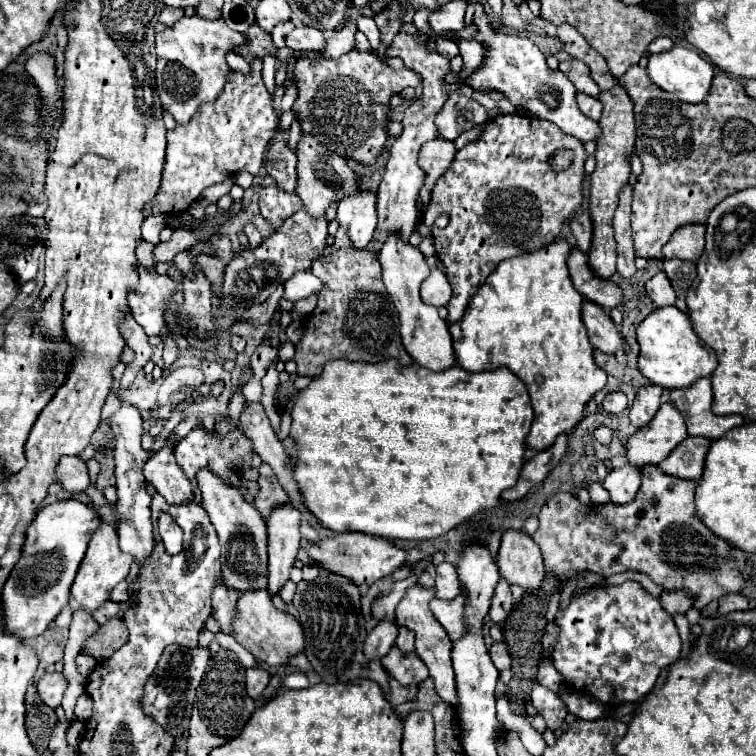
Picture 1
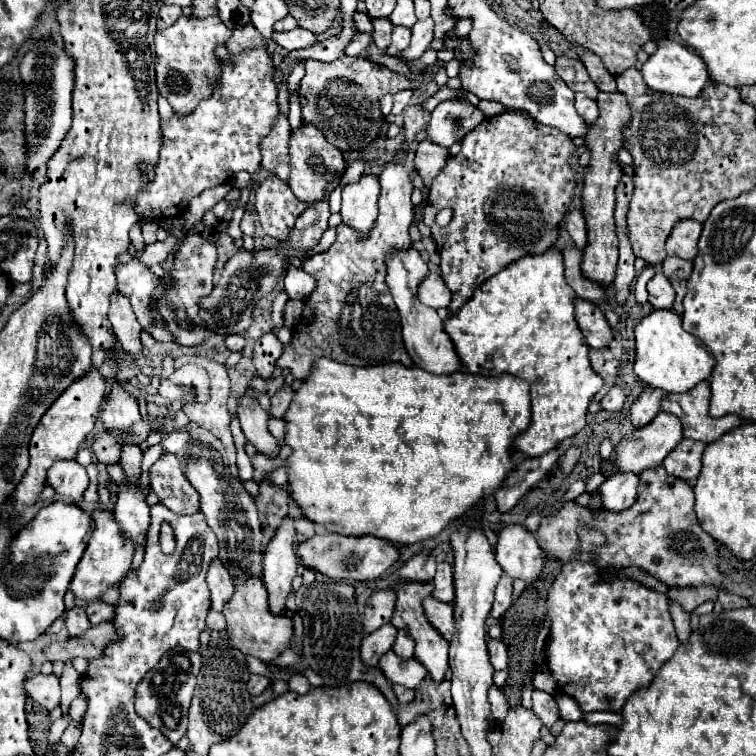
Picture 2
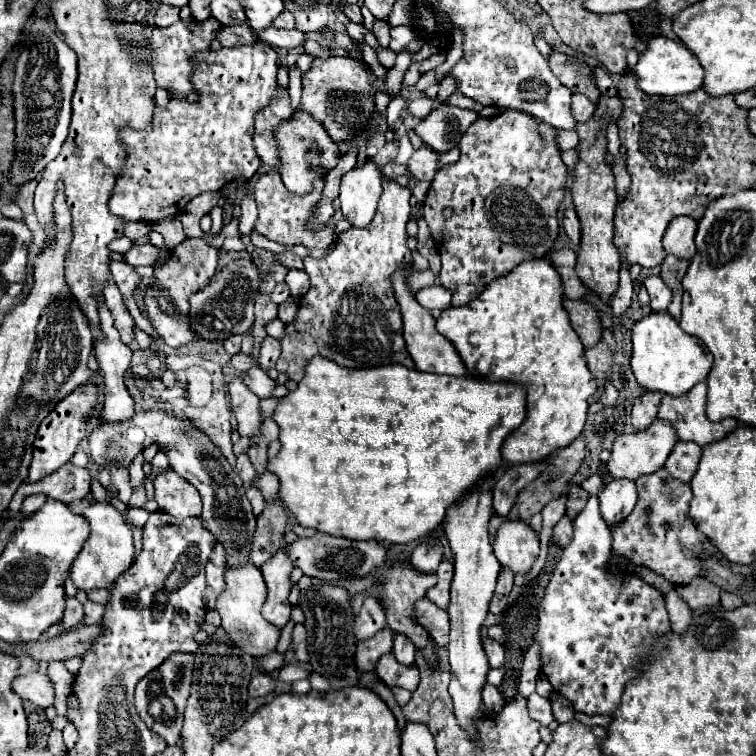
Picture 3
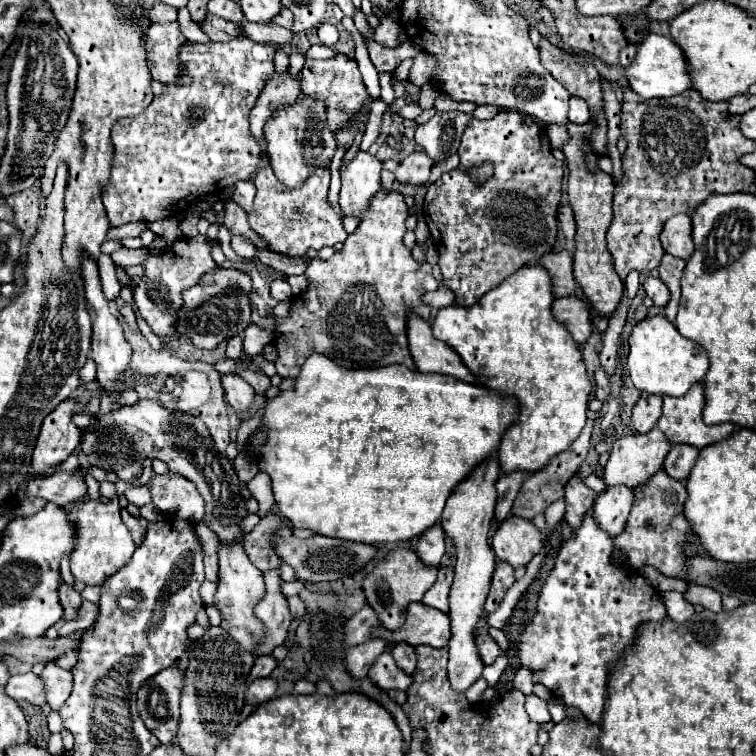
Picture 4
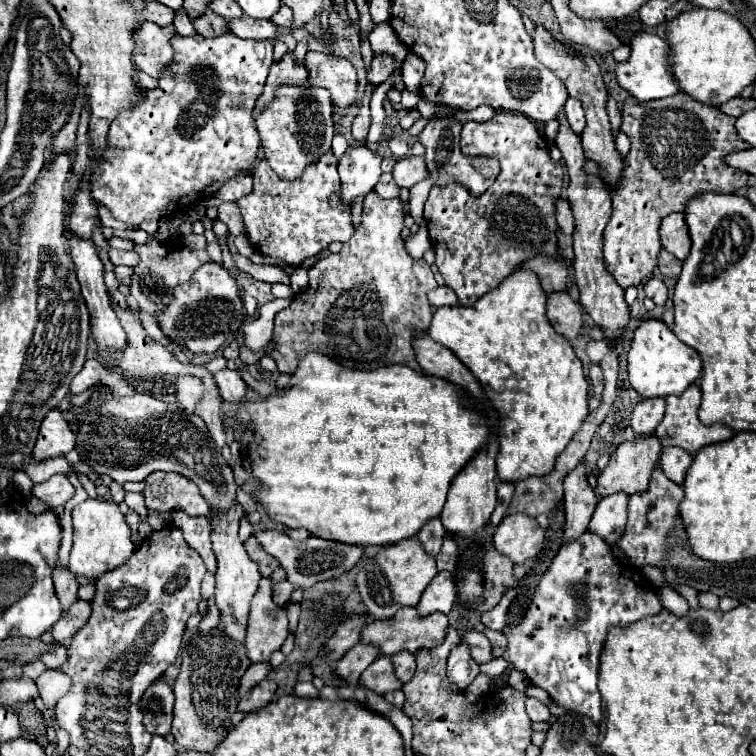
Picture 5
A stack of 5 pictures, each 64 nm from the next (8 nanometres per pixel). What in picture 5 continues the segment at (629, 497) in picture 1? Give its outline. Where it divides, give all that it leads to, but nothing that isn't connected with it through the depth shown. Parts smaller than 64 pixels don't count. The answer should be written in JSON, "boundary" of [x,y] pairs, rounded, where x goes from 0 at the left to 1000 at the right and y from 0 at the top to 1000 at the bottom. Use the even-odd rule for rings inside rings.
{"boundary":[[[823,651],[807,653],[791,664],[783,688],[778,693],[778,704],[788,704],[802,720],[812,722],[828,696],[828,677],[831,677],[831,656]]]}

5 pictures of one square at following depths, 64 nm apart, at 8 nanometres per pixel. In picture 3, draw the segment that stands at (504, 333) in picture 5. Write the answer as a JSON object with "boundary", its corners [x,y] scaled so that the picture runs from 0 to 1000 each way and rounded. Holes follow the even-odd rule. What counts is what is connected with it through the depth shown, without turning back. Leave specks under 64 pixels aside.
{"boundary":[[[714,341],[685,349],[677,362],[648,373],[619,405],[595,405],[577,423],[577,437],[601,455],[624,497],[632,500],[635,495],[635,500],[646,505],[696,511],[696,556],[664,587],[664,606],[669,614],[717,611],[733,595],[749,593],[772,569],[778,529],[788,519],[788,503],[775,484],[772,458],[751,426],[743,394],[743,376],[735,354]]]}

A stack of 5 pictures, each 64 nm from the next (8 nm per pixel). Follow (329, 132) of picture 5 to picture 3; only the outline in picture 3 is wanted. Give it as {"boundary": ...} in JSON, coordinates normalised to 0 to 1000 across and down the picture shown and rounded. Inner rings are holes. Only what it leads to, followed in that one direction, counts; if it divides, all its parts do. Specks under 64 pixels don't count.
{"boundary":[[[402,146],[386,148],[386,153],[381,159],[368,164],[365,169],[360,169],[360,177],[365,180],[365,190],[368,190],[368,201],[370,201],[368,230],[376,241],[376,246],[381,246],[381,251],[394,259],[410,254],[413,241],[421,233],[423,222],[439,222],[450,212],[447,190],[434,180],[434,175],[429,175],[429,167],[415,153],[407,153],[407,148],[402,148]]]}

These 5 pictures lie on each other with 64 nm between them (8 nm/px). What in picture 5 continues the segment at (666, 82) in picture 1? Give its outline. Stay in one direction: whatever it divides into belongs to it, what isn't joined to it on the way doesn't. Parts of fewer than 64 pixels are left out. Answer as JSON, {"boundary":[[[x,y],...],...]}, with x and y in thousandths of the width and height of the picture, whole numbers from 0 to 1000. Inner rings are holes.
{"boundary":[[[857,42],[841,45],[841,50],[836,50],[836,56],[833,56],[833,74],[831,74],[831,79],[815,85],[815,90],[812,90],[817,114],[825,116],[844,135],[884,130],[884,127],[899,122],[894,108],[892,108],[892,101],[889,101],[889,95],[884,90],[881,77],[884,77],[884,61],[881,61],[881,56],[873,48],[857,45]]]}

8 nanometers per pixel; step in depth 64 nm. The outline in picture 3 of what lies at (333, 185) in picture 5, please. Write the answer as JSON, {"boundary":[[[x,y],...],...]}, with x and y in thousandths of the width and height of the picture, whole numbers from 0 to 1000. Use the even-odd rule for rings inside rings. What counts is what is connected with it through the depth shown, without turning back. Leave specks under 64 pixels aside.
{"boundary":[[[365,225],[349,228],[341,235],[339,246],[336,246],[339,270],[341,270],[341,294],[339,294],[336,304],[349,310],[354,317],[376,323],[378,328],[399,323],[405,328],[423,328],[423,331],[429,331],[429,328],[439,325],[447,317],[447,312],[444,312],[444,294],[439,288],[423,304],[407,302],[407,291],[413,288],[413,283],[418,278],[418,270],[423,267],[426,251],[429,251],[429,233],[421,233],[415,238],[413,254],[407,254],[407,259],[392,259],[392,257],[381,254],[381,249],[376,249],[376,243],[373,243],[373,238],[370,238]]]}

